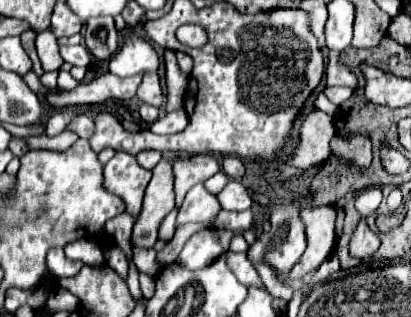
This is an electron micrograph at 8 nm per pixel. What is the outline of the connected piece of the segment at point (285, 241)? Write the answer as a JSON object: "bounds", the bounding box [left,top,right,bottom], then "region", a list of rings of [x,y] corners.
{"bounds":[247,199,305,275],"region":[[[303,199],[301,201],[291,201],[291,203],[283,203],[283,201],[275,201],[271,203],[271,231],[263,233],[257,237],[255,243],[249,245],[247,249],[247,259],[251,263],[269,263],[269,267],[275,267],[277,275],[279,273],[287,273],[303,255],[305,251],[305,229],[303,223],[299,219],[299,209],[303,207]]]}

